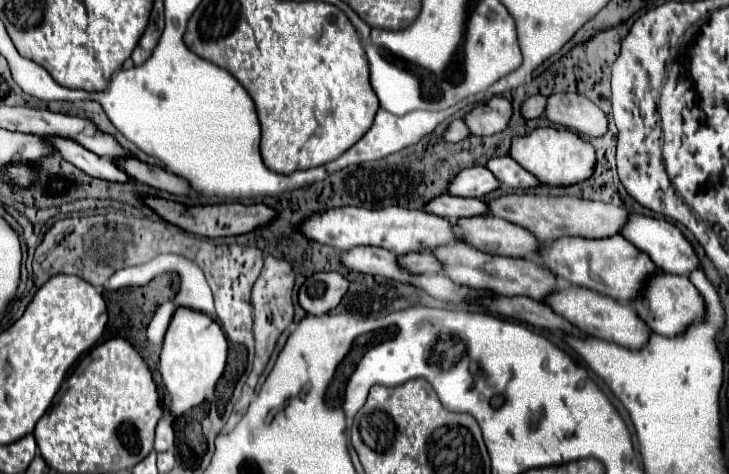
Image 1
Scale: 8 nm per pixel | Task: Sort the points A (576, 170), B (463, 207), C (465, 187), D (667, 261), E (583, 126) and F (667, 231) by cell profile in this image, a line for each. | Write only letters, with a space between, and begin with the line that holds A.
A
B
C
D F
E

